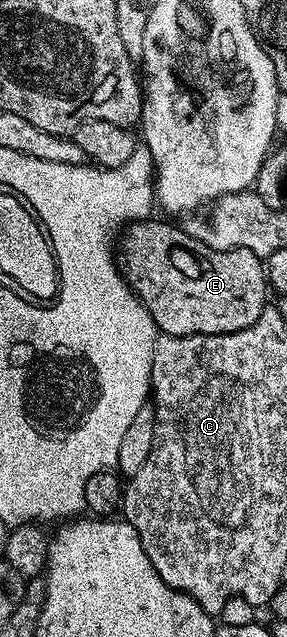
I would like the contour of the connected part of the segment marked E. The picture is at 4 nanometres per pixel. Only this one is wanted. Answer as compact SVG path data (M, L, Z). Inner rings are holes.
M149 217L139 221L132 221L123 228L118 239L118 266L120 274L128 282L128 288L144 302L145 312L152 318L153 324L165 335L221 335L222 333L234 333L238 329L246 329L258 321L262 309L266 305L264 299L270 295L270 288L266 278L266 267L261 256L250 253L250 249L230 249L229 251L215 251L205 245L202 240L184 232L183 226L175 227L172 223L163 223L157 217Z

